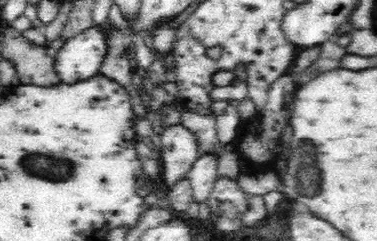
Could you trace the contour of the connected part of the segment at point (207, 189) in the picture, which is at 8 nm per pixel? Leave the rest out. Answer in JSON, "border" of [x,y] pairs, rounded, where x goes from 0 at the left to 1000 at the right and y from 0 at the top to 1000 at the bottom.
{"border":[[[546,635],[528,651],[499,710],[496,747],[501,751],[512,834],[525,851],[546,842],[568,793],[568,759],[578,751],[576,722],[578,647],[562,635]]]}

